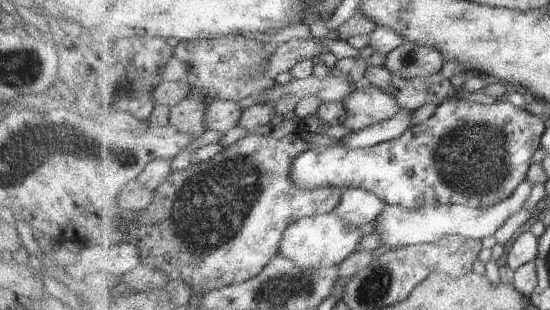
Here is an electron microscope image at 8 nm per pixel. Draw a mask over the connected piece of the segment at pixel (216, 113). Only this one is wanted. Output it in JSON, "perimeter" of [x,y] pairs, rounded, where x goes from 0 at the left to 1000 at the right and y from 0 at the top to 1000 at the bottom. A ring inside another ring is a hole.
{"perimeter":[[[382,323],[375,371],[375,406],[409,432],[429,413],[444,374],[444,348],[427,323]]]}

